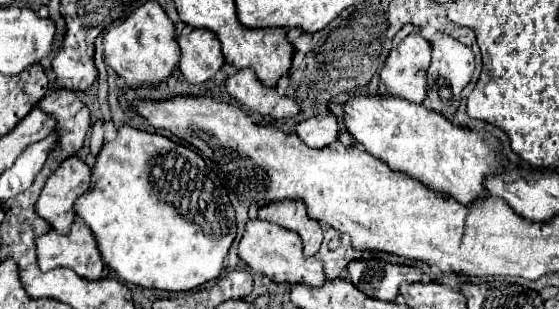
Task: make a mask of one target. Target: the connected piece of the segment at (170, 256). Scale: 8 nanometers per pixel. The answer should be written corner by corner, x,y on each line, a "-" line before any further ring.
122,126
118,130
118,136
116,140
112,142
106,142
102,152
98,154
98,160
96,160
96,166
92,168
92,184
90,184
90,190
84,192
78,200
76,200
76,214
88,224
88,228
94,232
96,240
98,240
98,246
100,246
100,252
102,252
102,258
104,262
116,270
116,274
120,276
120,280
124,282
130,282
130,284
136,284
136,286
142,286
142,288
158,288
158,290
168,290
168,292
182,292
182,290
192,290
192,288
198,288
214,278
220,276
220,272
224,270
224,260
228,256
228,250
236,238
236,218
234,218
234,208
228,200
228,192
226,188
222,186
222,182
216,178
216,174
206,166
206,162
196,154
192,152
190,148
182,146
182,144
176,144
172,142
170,138
166,136
160,136
160,134
150,134
150,132
142,132
142,130
136,130
132,126

